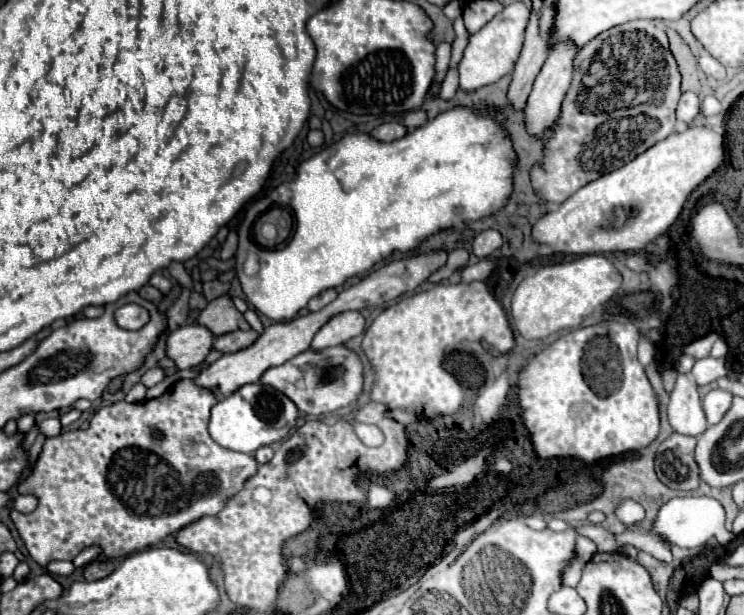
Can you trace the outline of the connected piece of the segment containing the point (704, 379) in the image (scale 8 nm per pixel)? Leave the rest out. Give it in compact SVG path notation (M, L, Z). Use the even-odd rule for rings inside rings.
M705 357L705 359L699 359L693 365L691 375L693 375L693 379L695 379L697 385L709 385L709 383L717 381L719 377L725 377L727 375L727 367L725 367L723 359Z

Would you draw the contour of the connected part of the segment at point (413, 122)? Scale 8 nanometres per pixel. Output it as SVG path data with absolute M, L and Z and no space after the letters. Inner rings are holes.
M413 109L413 111L407 113L407 117L403 119L403 123L405 123L407 127L419 127L419 125L423 125L425 121L427 121L425 109Z

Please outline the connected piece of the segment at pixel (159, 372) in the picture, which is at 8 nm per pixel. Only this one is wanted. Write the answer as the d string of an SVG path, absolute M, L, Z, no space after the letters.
M155 367L155 369L149 369L143 377L141 377L141 383L147 385L147 387L153 387L157 383L161 383L165 379L165 371L161 367Z

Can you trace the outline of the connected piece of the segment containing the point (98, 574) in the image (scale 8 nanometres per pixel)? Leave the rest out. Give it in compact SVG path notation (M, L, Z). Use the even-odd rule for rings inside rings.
M93 561L93 563L89 563L87 567L85 567L85 579L87 581L97 581L97 579L103 579L103 577L107 577L111 571L115 569L115 565L113 565L113 561Z

